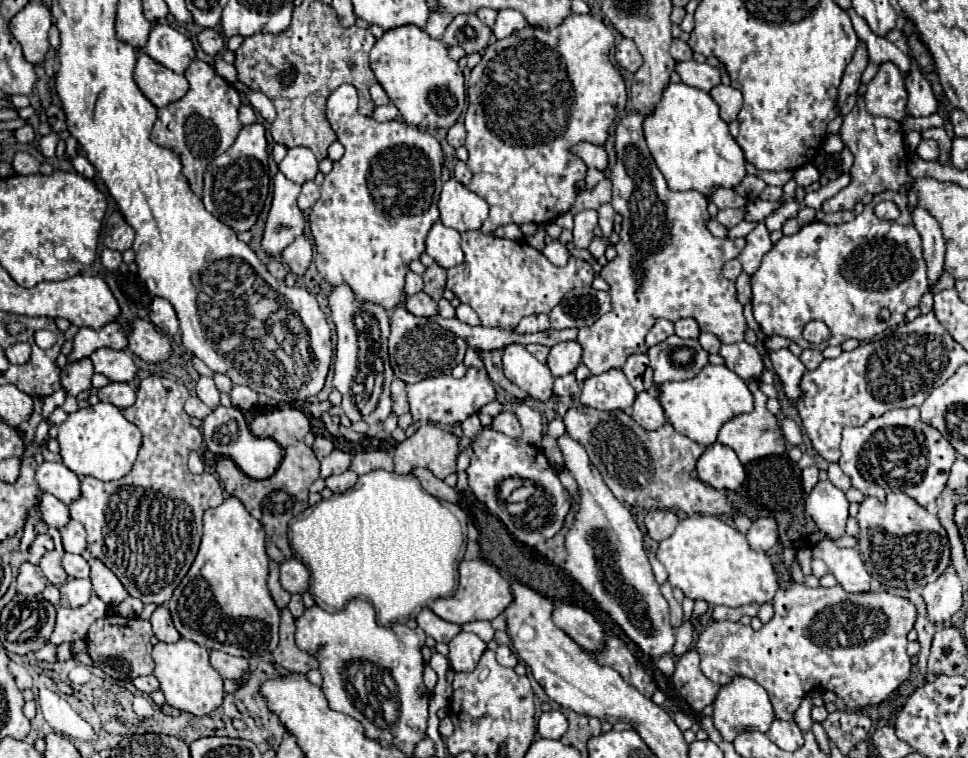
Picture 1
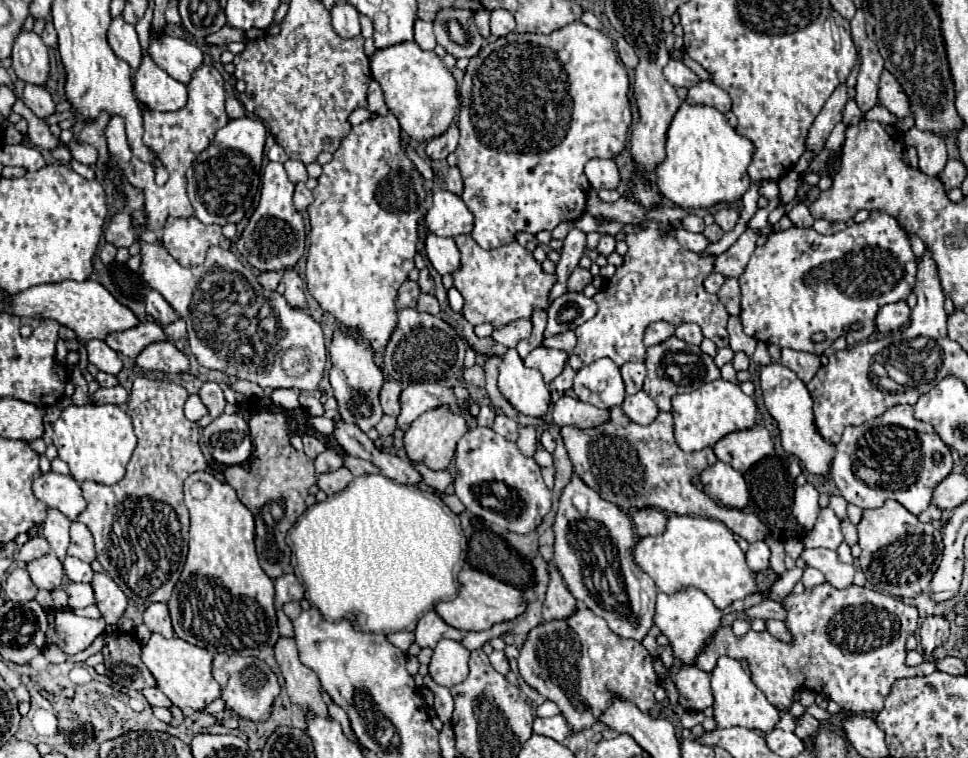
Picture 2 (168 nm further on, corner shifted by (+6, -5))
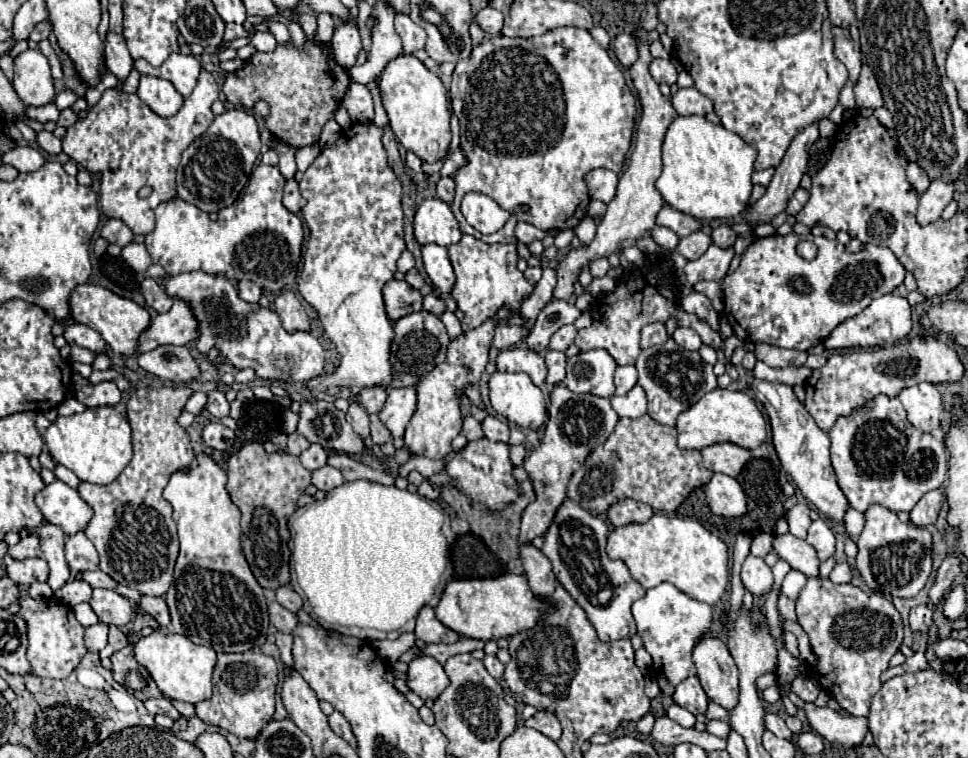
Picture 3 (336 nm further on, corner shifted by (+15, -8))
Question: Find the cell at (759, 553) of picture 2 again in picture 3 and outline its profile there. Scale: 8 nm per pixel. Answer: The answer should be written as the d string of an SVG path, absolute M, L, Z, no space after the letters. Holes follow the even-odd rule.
M749 555L743 563L743 569L741 569L741 581L755 597L759 597L759 595L765 595L771 591L773 573L765 565L763 559Z

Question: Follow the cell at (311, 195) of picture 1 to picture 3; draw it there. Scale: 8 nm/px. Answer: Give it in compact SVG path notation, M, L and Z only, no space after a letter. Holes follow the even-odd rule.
M287 181L285 183L285 195L283 195L283 205L291 211L291 213L299 213L305 205L305 199L299 193L299 185L297 181Z

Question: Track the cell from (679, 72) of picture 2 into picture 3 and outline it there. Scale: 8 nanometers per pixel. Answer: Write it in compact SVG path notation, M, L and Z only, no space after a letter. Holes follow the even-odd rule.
M653 59L651 67L649 67L653 79L661 85L661 83L667 83L667 85L673 85L677 81L677 69L671 61L665 61L665 59Z

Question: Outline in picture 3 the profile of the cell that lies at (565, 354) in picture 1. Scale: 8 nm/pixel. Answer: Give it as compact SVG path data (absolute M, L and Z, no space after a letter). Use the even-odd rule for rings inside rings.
M513 347L513 349L505 349L501 351L501 355L497 357L497 369L501 371L523 371L527 373L533 383L537 387L541 387L545 383L547 377L547 365L545 359L531 351L529 347Z

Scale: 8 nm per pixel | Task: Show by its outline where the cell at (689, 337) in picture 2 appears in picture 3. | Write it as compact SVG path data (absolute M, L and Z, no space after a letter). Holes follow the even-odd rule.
M677 327L675 333L673 333L673 339L675 339L681 347L685 347L685 349L689 349L689 351L697 351L697 349L701 347L701 339L699 339L699 335L697 335L693 329Z

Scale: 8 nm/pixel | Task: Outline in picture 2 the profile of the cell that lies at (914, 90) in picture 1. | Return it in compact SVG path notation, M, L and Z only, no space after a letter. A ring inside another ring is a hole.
M884 70L880 74L880 86L878 86L878 102L890 110L894 116L898 118L904 118L904 116L910 116L910 104L908 104L908 98L906 94L902 92L900 84L896 82L896 78Z

